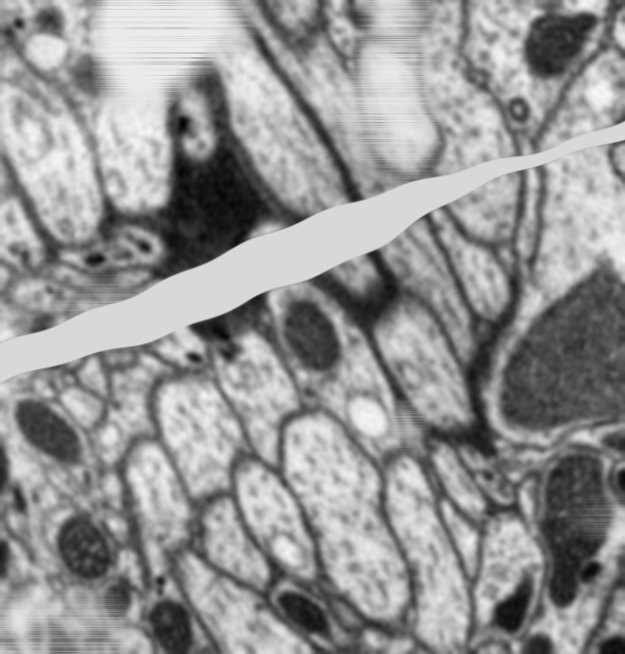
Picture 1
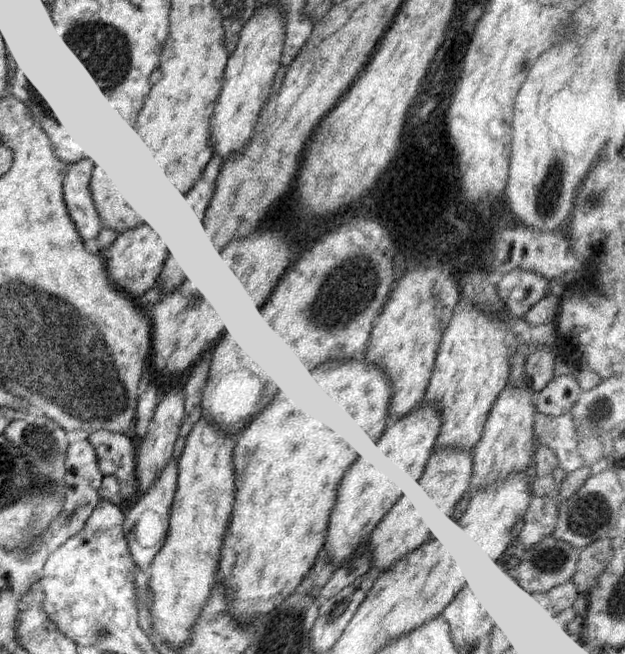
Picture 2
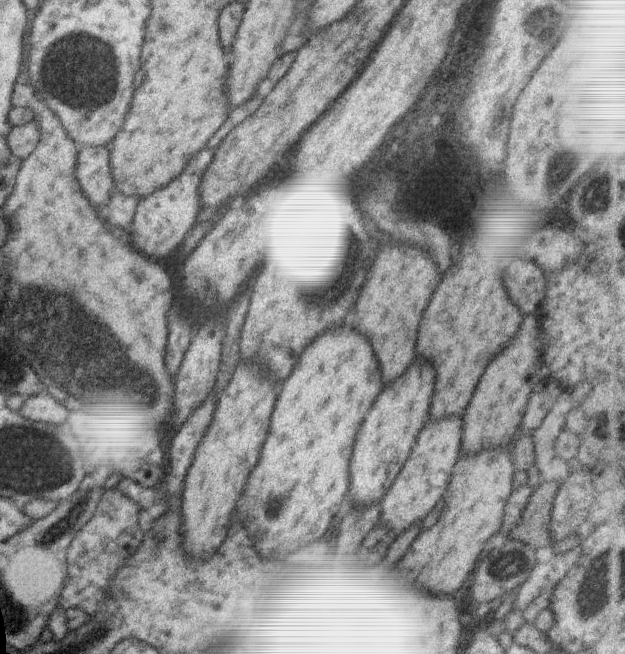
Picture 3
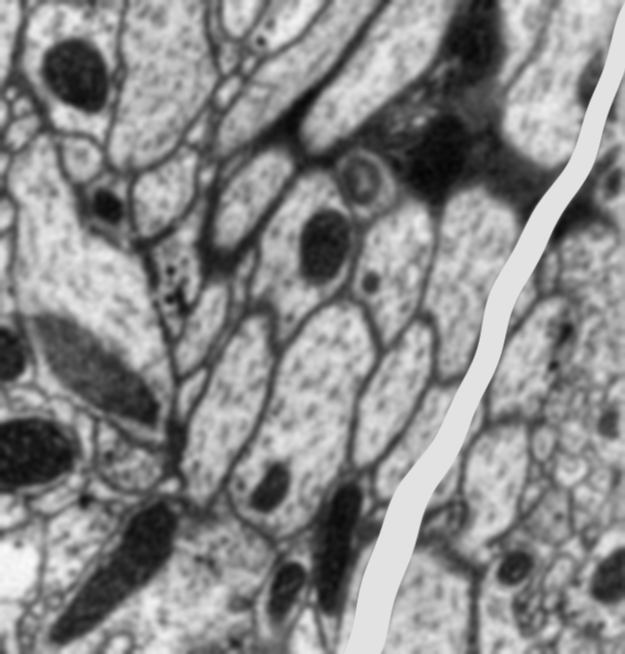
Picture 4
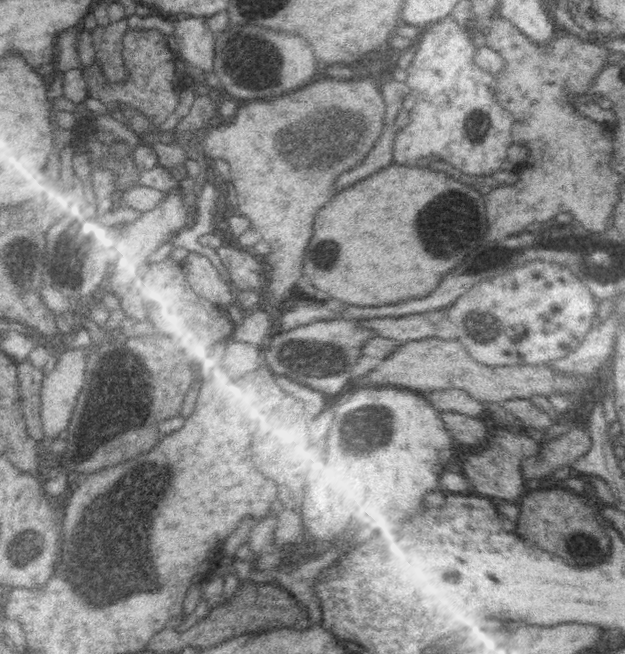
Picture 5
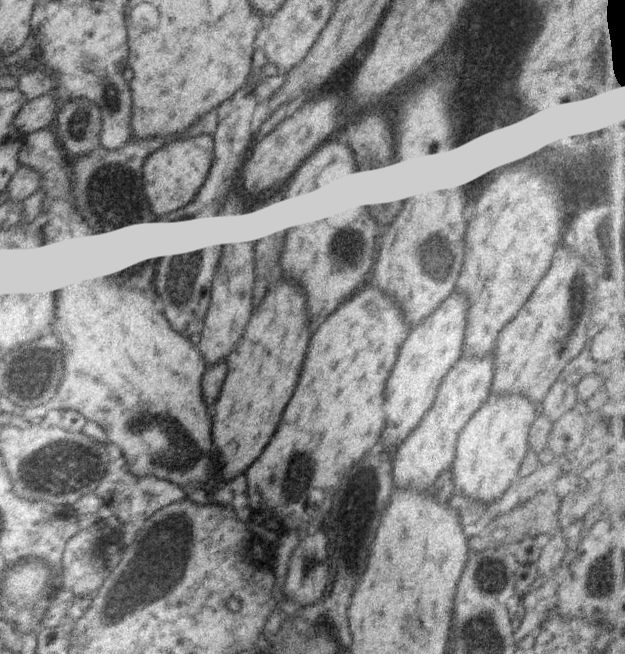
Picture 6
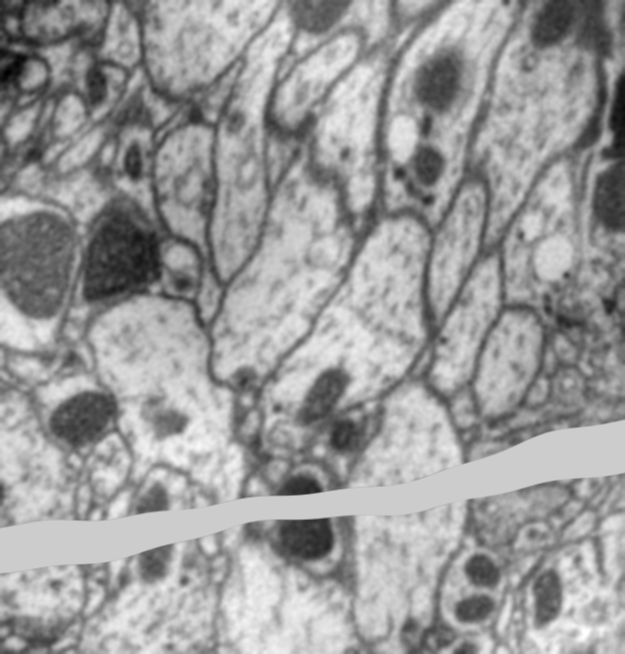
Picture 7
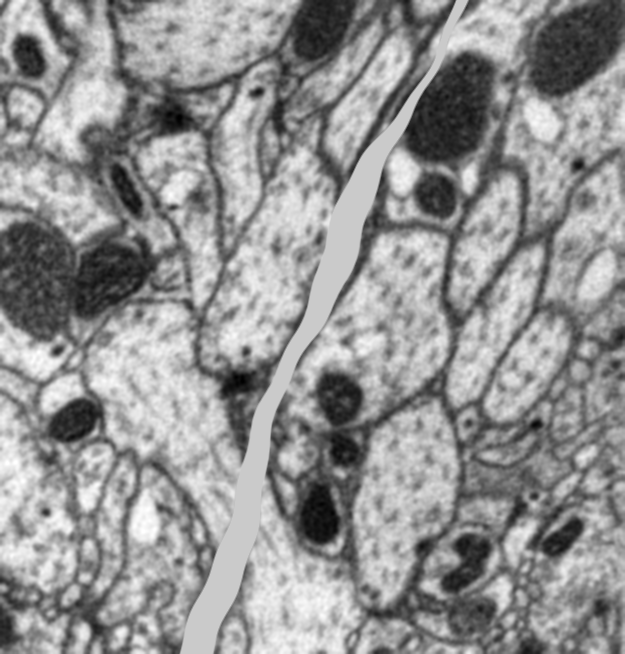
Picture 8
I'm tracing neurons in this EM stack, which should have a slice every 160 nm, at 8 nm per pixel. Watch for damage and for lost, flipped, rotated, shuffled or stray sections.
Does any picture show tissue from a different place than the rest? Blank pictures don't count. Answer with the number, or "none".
5

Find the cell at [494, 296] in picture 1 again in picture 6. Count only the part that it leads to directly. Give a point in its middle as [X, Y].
[171, 176]

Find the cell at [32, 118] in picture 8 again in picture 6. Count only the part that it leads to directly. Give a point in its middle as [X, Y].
[37, 114]

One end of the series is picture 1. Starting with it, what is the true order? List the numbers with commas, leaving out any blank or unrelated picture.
1, 2, 3, 4, 6, 7, 8

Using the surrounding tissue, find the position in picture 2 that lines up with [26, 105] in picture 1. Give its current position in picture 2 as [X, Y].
[580, 93]

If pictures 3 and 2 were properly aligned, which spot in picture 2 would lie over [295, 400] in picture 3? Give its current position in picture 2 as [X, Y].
[273, 418]

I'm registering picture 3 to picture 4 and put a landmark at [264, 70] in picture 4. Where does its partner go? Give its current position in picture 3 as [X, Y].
[289, 81]

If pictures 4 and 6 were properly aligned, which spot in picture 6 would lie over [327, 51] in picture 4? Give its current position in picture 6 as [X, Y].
[345, 48]

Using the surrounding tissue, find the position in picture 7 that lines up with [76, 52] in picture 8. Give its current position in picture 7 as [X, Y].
[125, 55]

